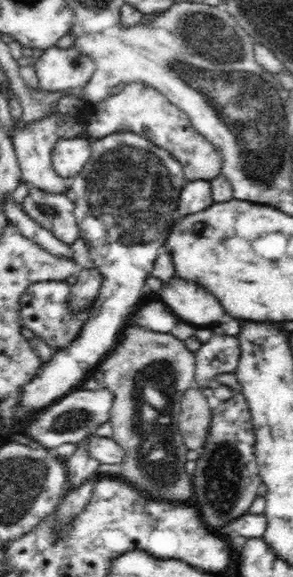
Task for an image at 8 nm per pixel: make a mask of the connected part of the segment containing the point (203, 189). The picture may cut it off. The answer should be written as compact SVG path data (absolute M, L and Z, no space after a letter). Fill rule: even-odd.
M189 180L181 188L178 198L179 216L197 214L214 203L211 187L207 180Z

